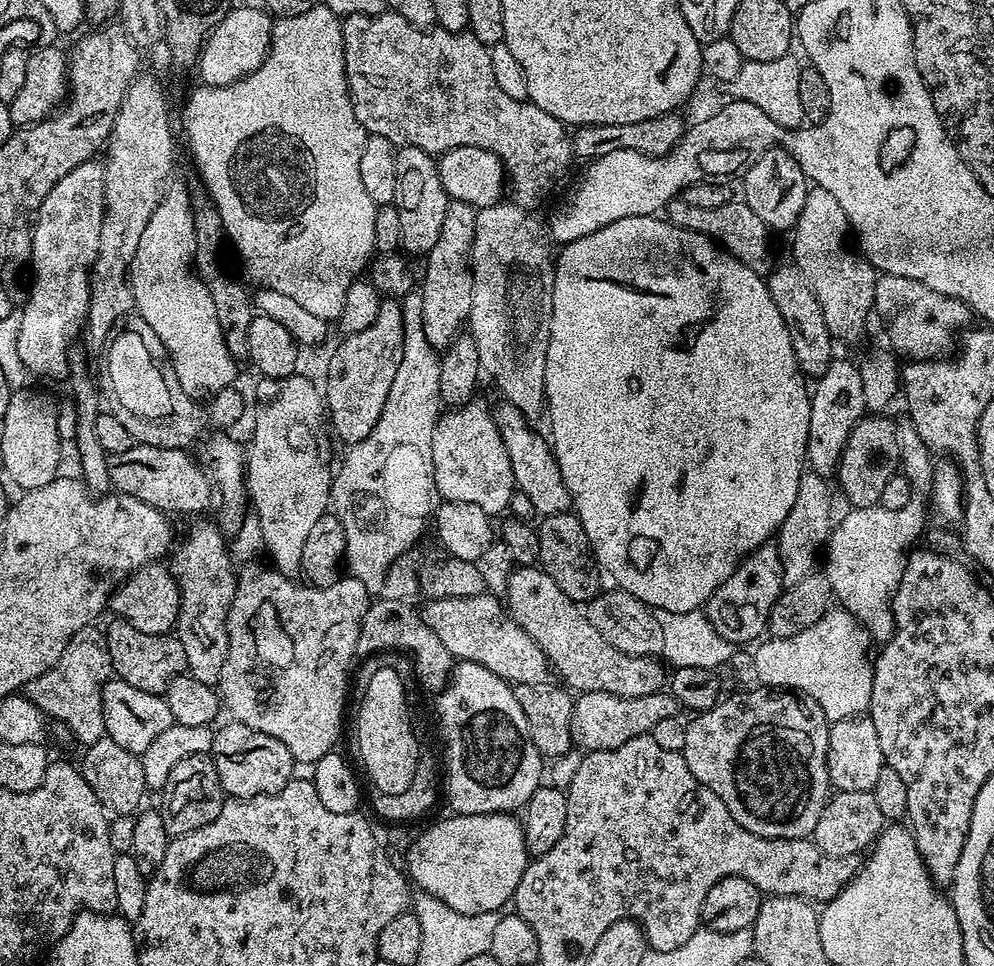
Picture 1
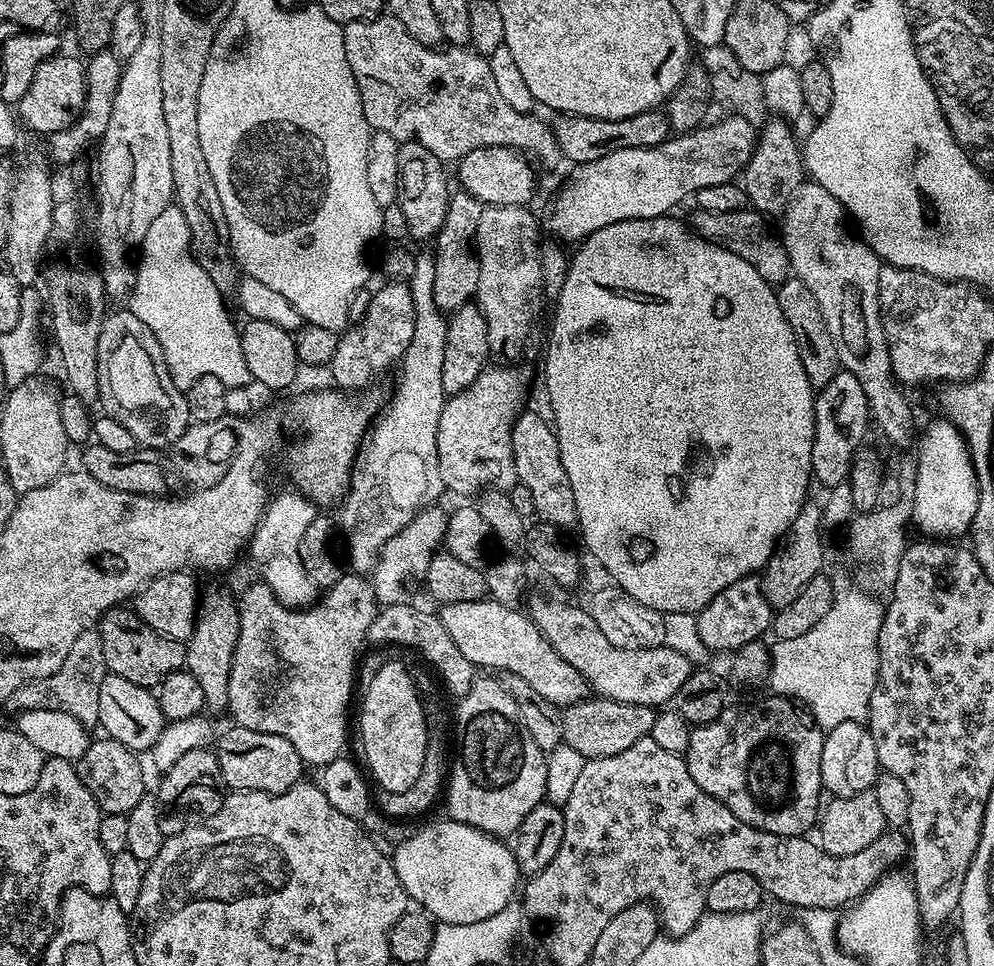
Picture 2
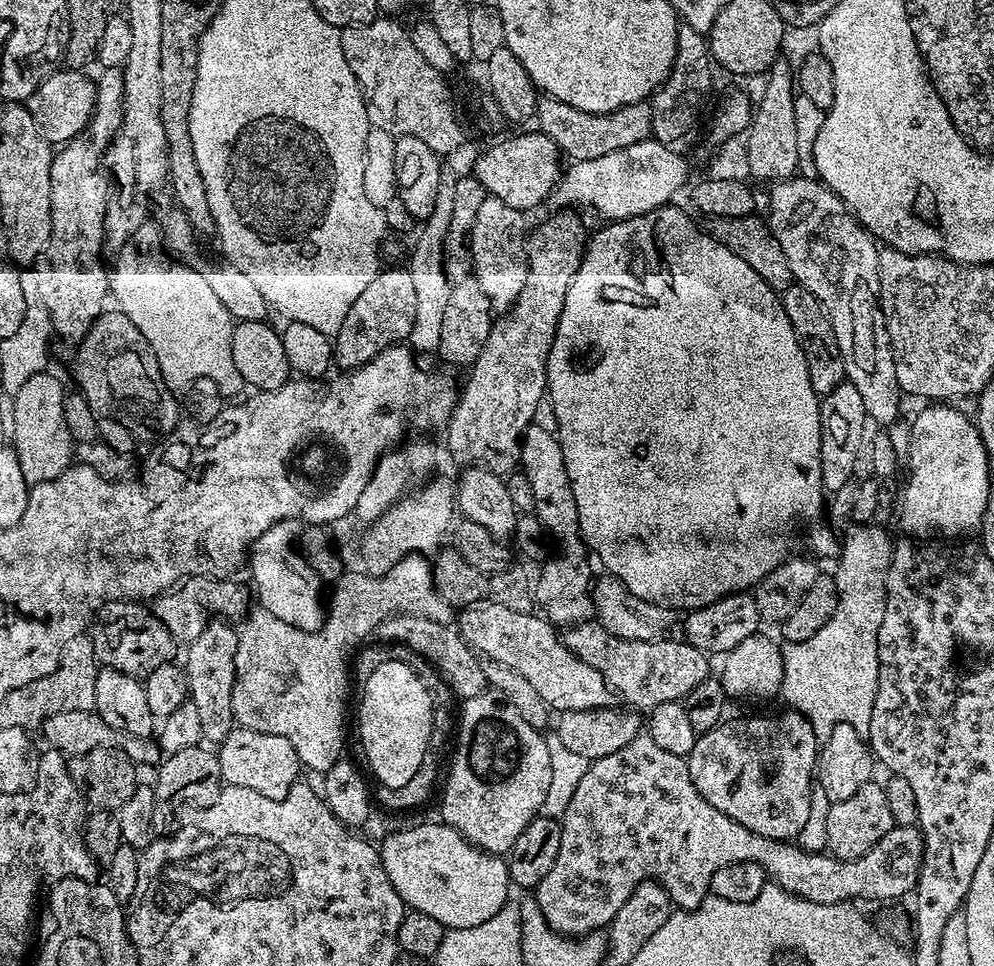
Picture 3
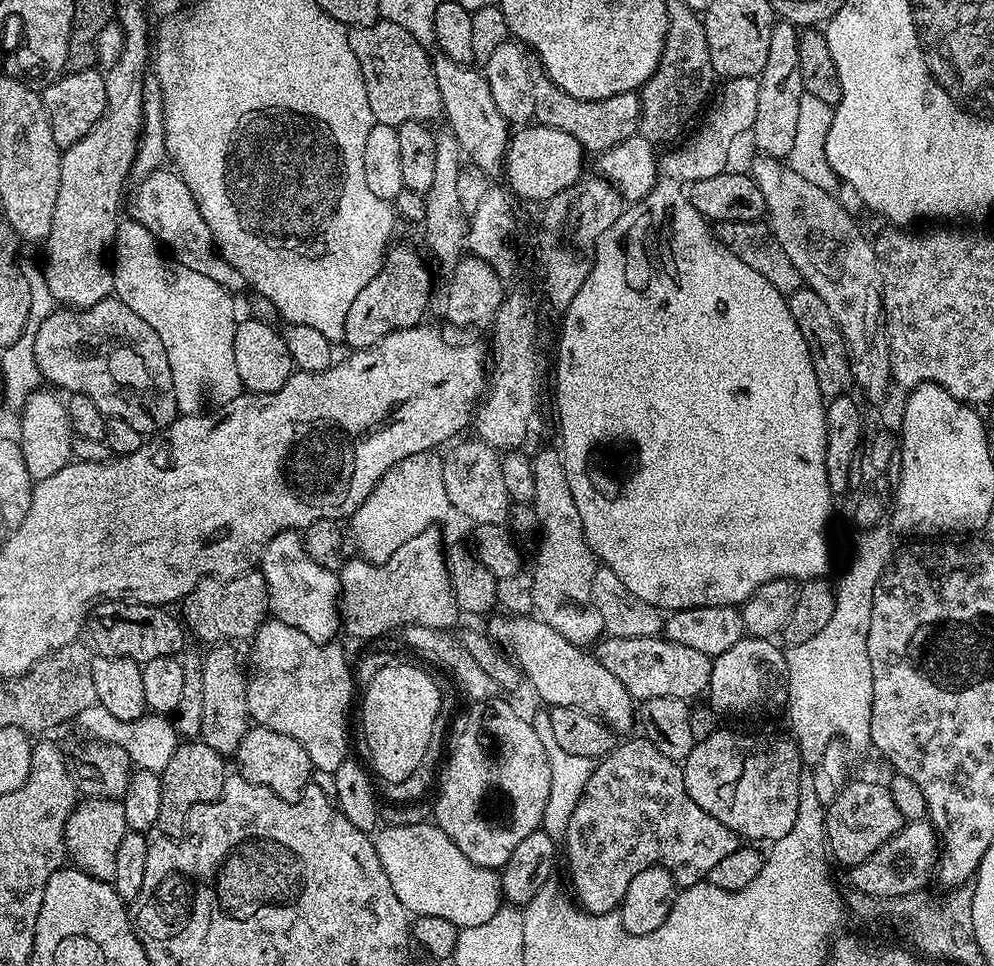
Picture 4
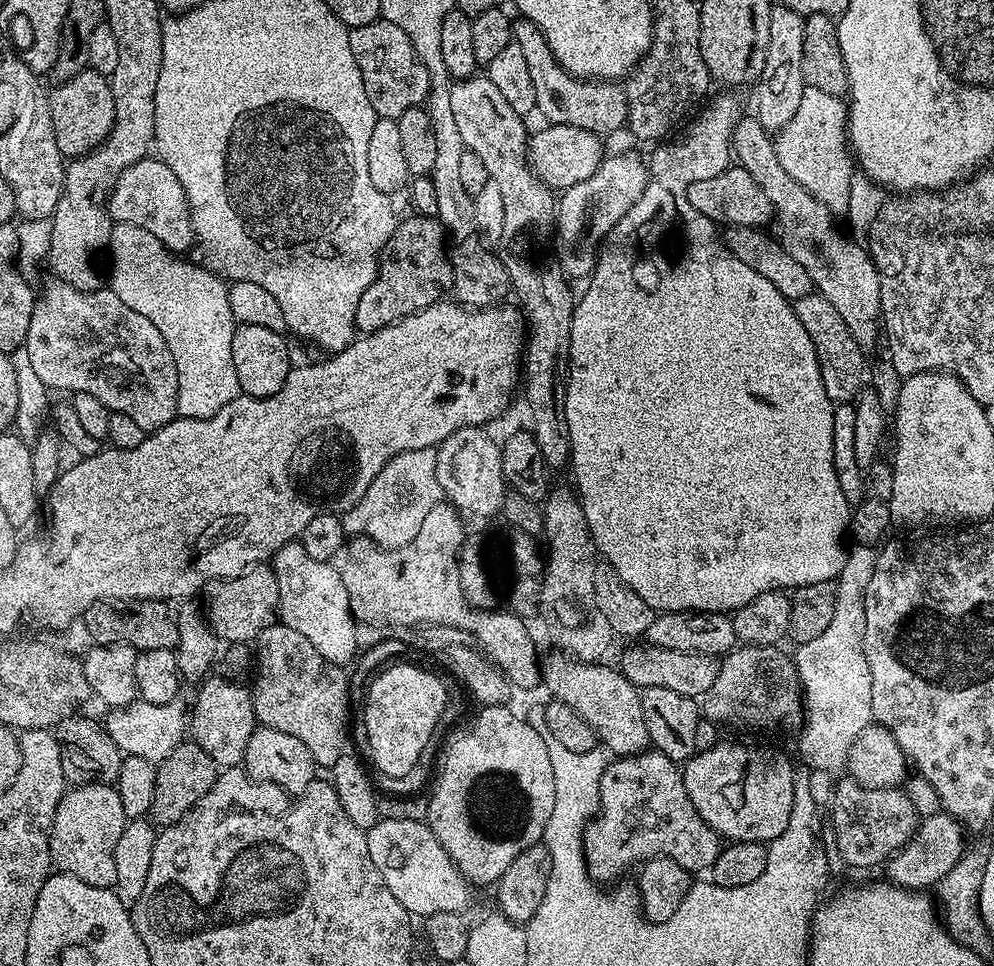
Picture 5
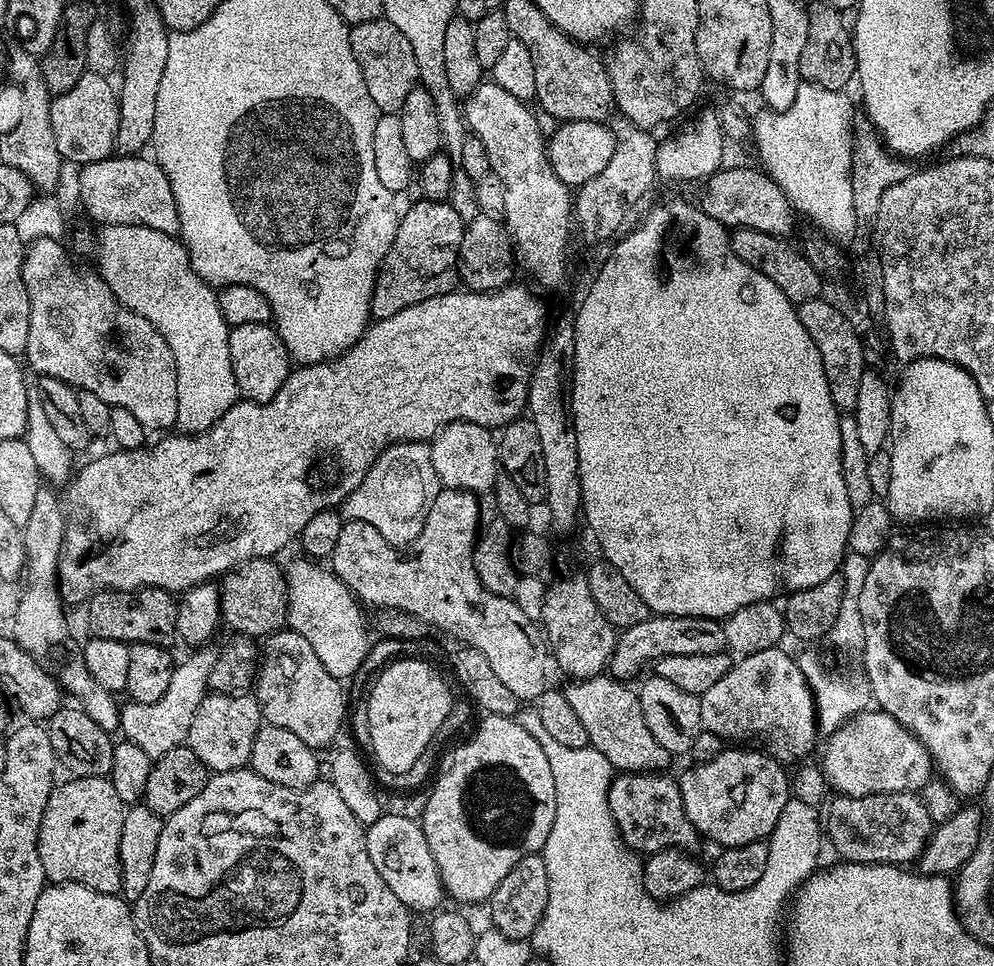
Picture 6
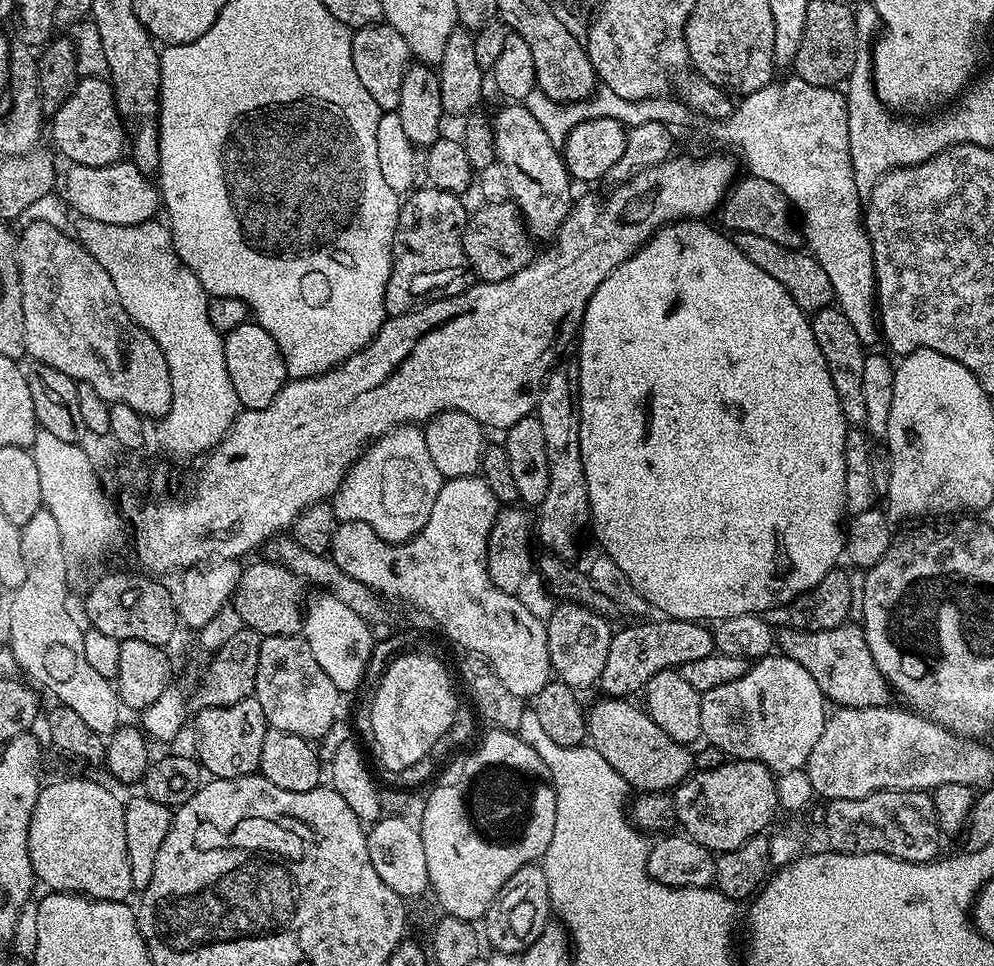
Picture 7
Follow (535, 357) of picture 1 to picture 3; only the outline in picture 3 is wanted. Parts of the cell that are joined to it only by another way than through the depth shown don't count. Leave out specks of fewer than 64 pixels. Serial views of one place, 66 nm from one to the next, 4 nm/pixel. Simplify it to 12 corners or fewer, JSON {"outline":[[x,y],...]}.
{"outline":[[487,196],[470,237],[474,278],[507,310],[528,281],[525,213]]}

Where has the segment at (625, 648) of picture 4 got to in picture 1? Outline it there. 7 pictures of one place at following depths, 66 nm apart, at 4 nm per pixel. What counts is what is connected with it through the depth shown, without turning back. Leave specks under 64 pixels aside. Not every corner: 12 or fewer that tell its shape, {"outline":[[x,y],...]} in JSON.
{"outline":[[539,566],[503,599],[573,693],[642,698],[665,665],[622,654]]}

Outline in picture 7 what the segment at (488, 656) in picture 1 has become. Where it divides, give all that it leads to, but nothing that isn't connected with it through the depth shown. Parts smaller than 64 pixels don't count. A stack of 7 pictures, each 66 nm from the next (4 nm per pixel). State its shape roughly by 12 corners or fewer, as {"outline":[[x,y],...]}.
{"outline":[[600,698],[587,739],[637,793],[671,793],[694,771],[639,703]]}

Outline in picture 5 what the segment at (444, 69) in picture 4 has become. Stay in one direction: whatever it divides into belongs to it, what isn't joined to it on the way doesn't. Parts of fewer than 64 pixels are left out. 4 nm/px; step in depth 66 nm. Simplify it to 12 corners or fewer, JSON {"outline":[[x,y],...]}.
{"outline":[[487,74],[451,85],[465,149],[498,182],[498,237],[526,321],[522,392],[549,469],[572,459],[574,292],[544,257],[557,197]]}

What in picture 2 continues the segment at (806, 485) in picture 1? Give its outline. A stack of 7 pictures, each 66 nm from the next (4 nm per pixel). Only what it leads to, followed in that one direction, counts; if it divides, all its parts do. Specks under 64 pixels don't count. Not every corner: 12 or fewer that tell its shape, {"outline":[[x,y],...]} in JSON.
{"outline":[[806,502],[759,577],[773,610],[821,575],[821,505]]}

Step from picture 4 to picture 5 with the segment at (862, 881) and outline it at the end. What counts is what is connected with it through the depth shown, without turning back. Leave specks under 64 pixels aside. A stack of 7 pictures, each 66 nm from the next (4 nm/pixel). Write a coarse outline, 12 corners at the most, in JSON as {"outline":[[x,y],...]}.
{"outline":[[923,817],[887,883],[935,889],[965,854],[964,825]]}

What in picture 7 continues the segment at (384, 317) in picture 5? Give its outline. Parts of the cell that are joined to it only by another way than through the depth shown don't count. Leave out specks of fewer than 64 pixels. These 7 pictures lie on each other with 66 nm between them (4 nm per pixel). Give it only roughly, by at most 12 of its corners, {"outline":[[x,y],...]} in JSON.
{"outline":[[455,192],[403,197],[388,316],[470,287]]}

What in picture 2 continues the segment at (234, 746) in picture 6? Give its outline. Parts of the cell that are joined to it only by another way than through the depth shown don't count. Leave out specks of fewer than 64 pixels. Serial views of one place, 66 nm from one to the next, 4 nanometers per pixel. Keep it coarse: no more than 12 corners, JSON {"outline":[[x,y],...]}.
{"outline":[[224,588],[201,595],[186,670],[209,713],[228,708],[240,610]]}

